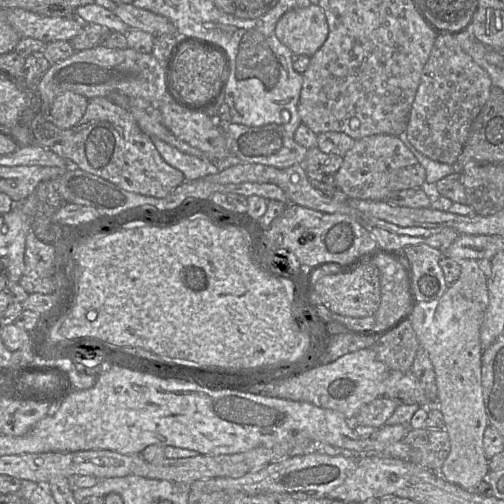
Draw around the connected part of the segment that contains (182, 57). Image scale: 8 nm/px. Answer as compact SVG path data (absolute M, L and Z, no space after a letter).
M185 43L171 60L167 84L176 96L191 104L199 104L216 92L225 72L226 61L219 51L196 43Z

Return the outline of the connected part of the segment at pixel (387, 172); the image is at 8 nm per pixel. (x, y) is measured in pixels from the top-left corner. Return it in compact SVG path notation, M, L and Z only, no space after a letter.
M377 134L355 140L353 147L343 156L343 163L333 175L338 192L348 198L383 201L398 190L426 187L426 172L398 136Z

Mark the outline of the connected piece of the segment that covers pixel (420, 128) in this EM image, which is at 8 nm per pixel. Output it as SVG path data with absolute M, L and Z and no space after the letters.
M438 35L411 106L406 129L410 143L434 161L455 164L492 86L488 73L463 50L456 35Z

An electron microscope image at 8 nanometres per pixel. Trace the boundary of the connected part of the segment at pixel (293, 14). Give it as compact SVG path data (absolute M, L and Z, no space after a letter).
M320 6L286 12L277 22L275 35L293 54L311 58L328 37L328 23Z

